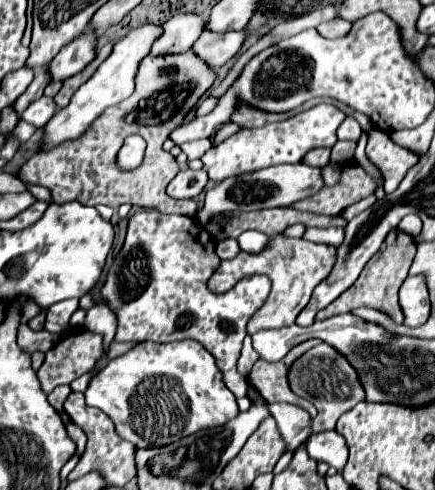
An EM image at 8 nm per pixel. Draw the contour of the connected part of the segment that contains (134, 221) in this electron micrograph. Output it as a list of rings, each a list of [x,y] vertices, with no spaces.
[[[158,211],[134,213],[128,221],[128,235],[126,235],[124,247],[114,257],[114,263],[108,271],[108,279],[102,287],[102,295],[118,317],[116,341],[170,343],[170,341],[182,341],[182,339],[196,339],[214,355],[216,365],[224,373],[226,387],[240,399],[246,395],[248,381],[236,371],[236,353],[240,351],[242,341],[246,337],[248,321],[268,299],[270,279],[266,279],[266,275],[252,275],[238,281],[234,289],[226,293],[220,293],[220,295],[212,293],[207,287],[207,280],[221,263],[221,259],[215,253],[216,242],[214,241],[215,238],[190,217],[164,215]]]

